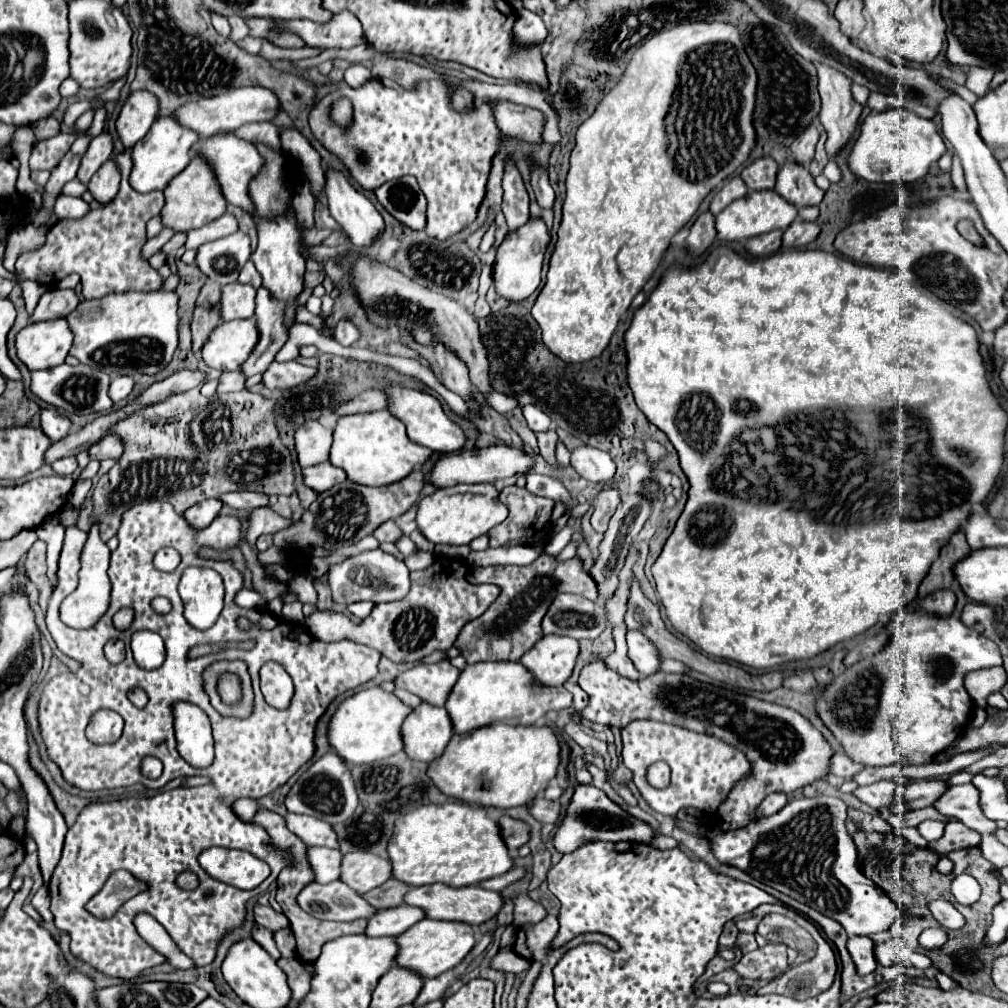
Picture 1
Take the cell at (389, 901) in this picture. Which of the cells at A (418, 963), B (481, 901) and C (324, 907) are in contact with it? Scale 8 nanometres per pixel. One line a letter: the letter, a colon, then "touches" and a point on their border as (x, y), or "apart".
A: apart
B: touches (403, 896)
C: touches (368, 902)

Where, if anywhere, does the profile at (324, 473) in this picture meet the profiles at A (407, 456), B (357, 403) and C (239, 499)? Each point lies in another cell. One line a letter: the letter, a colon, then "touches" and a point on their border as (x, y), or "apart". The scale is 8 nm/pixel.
A: touches (340, 467)
B: apart
C: apart

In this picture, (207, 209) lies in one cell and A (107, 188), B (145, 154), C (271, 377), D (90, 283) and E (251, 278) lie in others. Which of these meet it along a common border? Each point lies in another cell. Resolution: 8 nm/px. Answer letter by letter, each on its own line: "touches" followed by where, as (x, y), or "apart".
A: apart
B: touches (177, 174)
C: apart
D: touches (164, 202)
E: apart

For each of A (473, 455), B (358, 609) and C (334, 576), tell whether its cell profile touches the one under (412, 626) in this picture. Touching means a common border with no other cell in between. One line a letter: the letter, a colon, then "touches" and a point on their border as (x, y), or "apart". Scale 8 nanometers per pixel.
A: apart
B: touches (368, 614)
C: touches (400, 598)

